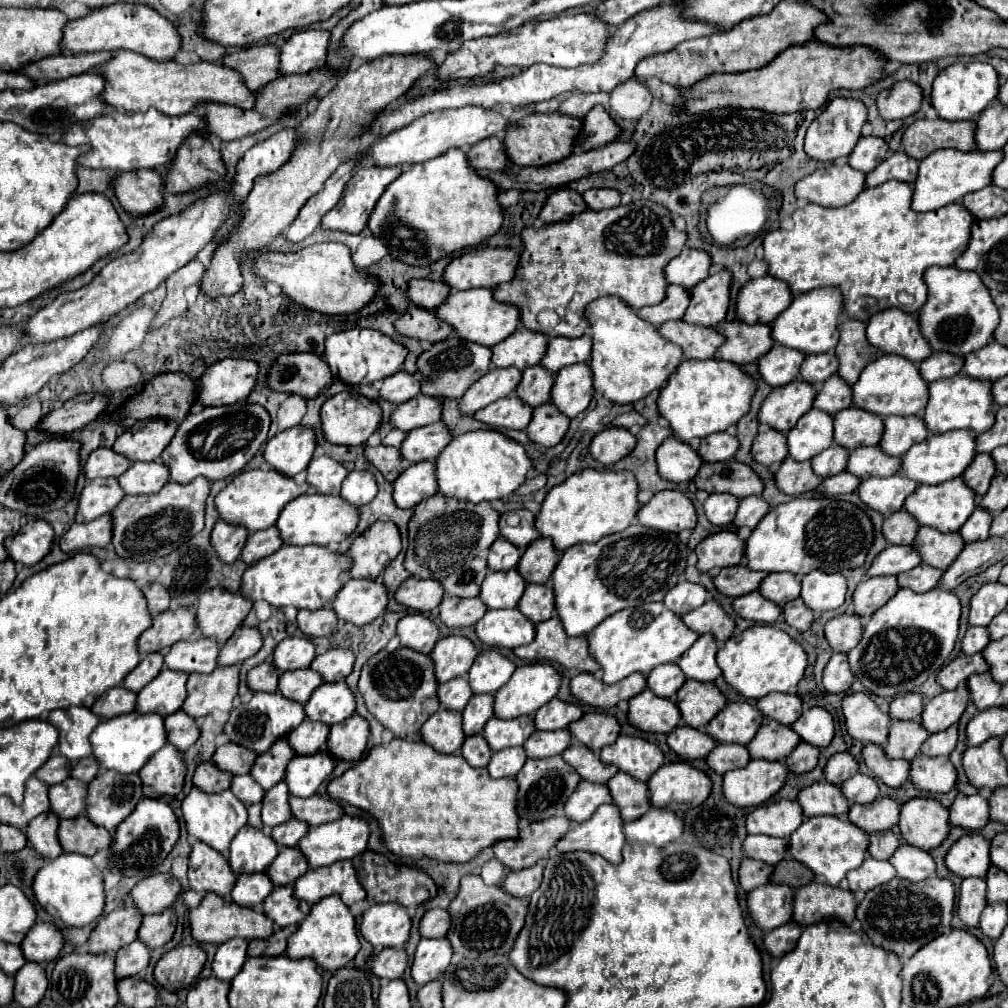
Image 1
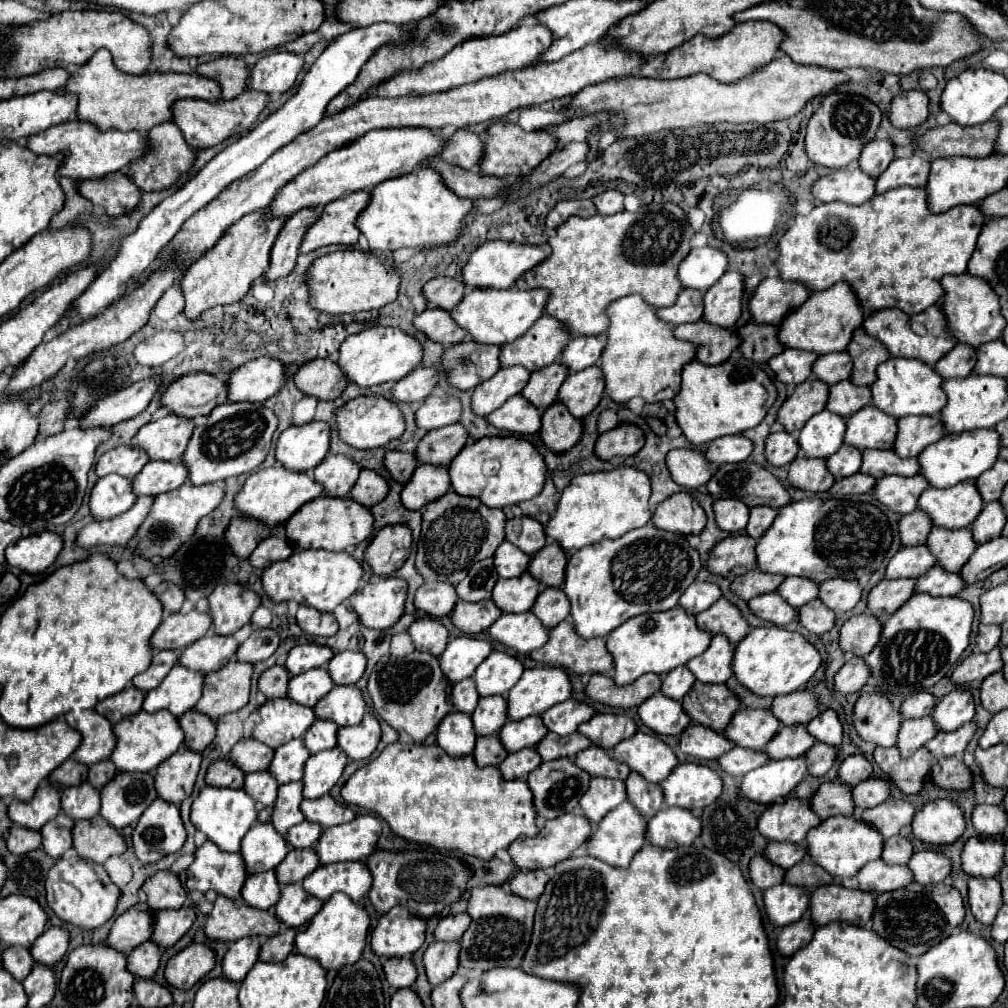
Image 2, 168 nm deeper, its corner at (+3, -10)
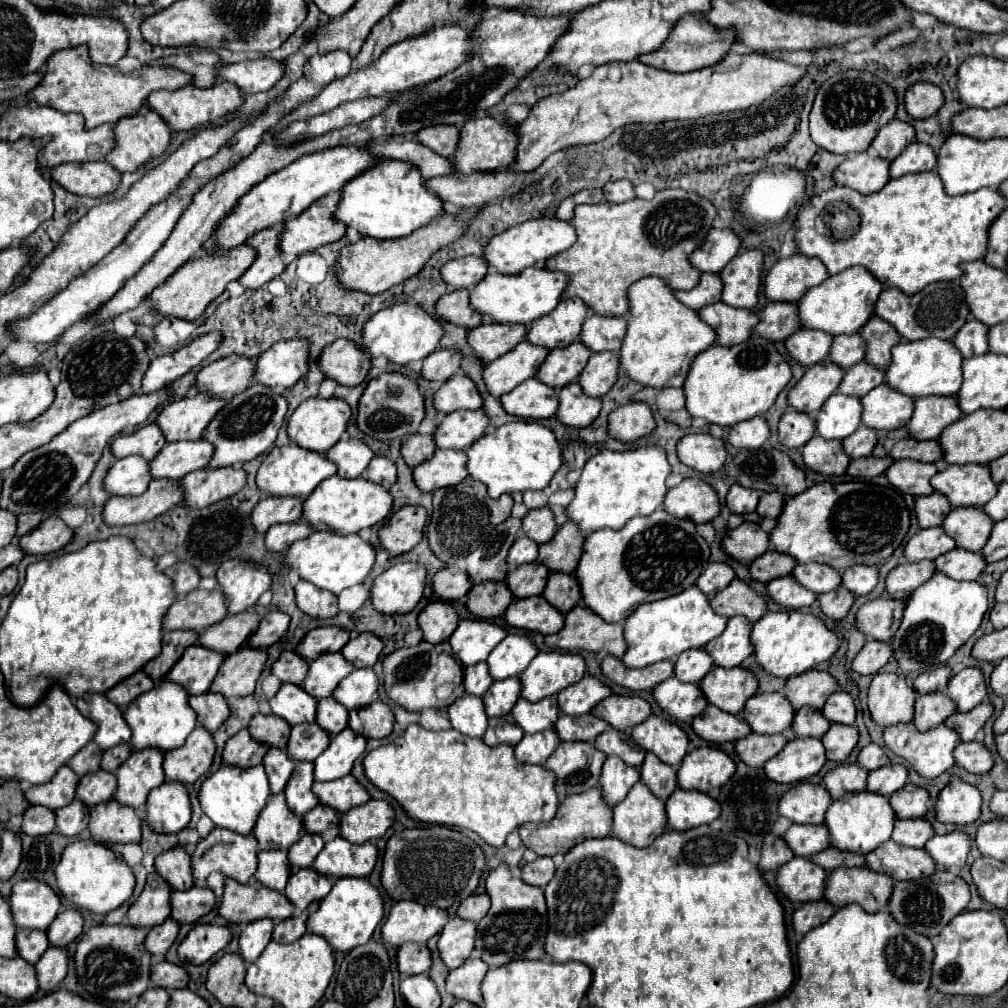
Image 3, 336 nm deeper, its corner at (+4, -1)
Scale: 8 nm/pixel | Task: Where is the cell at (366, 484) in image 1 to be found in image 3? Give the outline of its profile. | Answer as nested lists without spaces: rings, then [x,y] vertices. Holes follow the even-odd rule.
[[[374,456],[372,464],[368,464],[368,468],[366,468],[364,478],[374,482],[374,484],[380,484],[380,486],[388,488],[396,482],[396,466],[386,456]]]

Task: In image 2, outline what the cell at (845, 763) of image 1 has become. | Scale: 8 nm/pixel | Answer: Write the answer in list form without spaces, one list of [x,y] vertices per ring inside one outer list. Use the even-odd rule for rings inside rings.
[[[851,755],[841,763],[839,777],[847,785],[857,785],[873,775],[873,765],[863,755]]]

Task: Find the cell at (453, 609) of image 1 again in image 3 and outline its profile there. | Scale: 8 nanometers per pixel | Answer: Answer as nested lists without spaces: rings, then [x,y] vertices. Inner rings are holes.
[[[480,582],[470,588],[466,606],[474,616],[490,620],[502,616],[512,600],[514,596],[508,590],[506,582]]]

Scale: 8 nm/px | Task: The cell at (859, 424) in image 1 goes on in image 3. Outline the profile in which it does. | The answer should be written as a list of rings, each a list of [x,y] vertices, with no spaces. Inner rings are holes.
[[[886,384],[870,390],[864,398],[860,398],[860,404],[862,424],[878,432],[904,428],[914,412],[914,400],[910,396],[894,392]]]

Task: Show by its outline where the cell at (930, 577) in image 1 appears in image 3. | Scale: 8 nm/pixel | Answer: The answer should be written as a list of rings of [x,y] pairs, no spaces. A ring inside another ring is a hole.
[[[954,548],[934,560],[936,572],[946,574],[952,580],[976,580],[978,574],[986,568],[986,562],[980,552],[968,552]]]

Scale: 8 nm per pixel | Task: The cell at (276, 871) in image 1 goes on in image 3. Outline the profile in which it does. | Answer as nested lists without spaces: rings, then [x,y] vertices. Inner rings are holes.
[[[302,834],[302,838],[296,844],[292,844],[292,848],[288,848],[288,862],[294,870],[308,868],[322,848],[324,842],[318,834]]]

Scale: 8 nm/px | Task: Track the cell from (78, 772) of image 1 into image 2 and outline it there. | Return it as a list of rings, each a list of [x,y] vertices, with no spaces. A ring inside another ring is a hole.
[[[105,759],[105,761],[99,761],[95,765],[89,767],[89,783],[97,789],[101,789],[103,785],[107,785],[113,777],[117,775],[117,769],[113,765],[111,759]]]

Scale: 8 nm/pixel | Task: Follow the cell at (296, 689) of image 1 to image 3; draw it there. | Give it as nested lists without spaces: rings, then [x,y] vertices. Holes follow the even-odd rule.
[[[340,652],[334,654],[324,654],[318,656],[316,660],[310,662],[306,678],[302,682],[302,688],[310,694],[310,696],[320,696],[326,698],[332,694],[332,690],[338,686],[338,682],[342,678],[346,678],[352,672],[352,664],[348,664]]]

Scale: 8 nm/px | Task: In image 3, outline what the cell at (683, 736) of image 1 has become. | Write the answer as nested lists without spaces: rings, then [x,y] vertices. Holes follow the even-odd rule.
[[[708,706],[702,714],[698,714],[692,720],[692,730],[696,732],[696,736],[712,744],[736,742],[750,734],[748,724],[744,724],[740,716],[722,712],[716,706]]]

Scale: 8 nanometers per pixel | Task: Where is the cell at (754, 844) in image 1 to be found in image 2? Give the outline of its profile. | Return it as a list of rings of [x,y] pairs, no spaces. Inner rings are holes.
[[[771,841],[763,853],[769,861],[775,865],[781,865],[783,869],[793,867],[807,855],[807,845],[805,843],[789,843],[789,841]]]

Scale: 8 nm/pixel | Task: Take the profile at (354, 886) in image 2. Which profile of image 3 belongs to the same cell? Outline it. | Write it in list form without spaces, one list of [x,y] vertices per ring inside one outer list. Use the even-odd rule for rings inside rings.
[[[334,838],[328,842],[320,856],[316,856],[312,870],[328,876],[330,880],[338,878],[368,878],[378,860],[378,848],[374,844],[348,844],[344,838]]]

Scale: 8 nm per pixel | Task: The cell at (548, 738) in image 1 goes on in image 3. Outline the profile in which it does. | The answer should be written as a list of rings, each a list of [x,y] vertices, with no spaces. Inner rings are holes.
[[[584,714],[584,716],[560,716],[554,724],[554,730],[558,734],[558,738],[562,742],[594,742],[604,730],[608,728],[608,724],[604,720],[594,718],[592,714]]]

